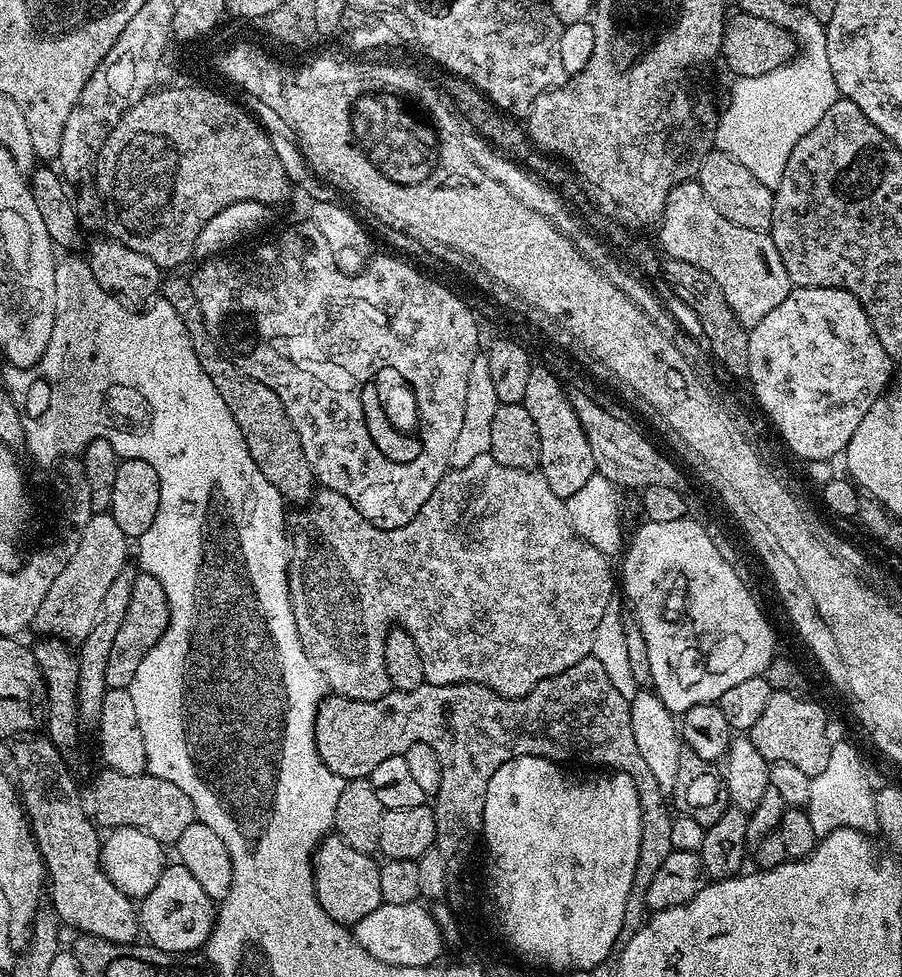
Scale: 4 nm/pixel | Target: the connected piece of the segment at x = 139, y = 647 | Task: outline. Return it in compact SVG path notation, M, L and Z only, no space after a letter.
M143 570L137 571L134 578L134 590L130 593L130 606L126 609L126 618L122 618L122 627L114 637L114 646L110 649L110 659L106 665L106 686L110 688L129 688L134 682L134 674L138 674L138 665L146 654L162 638L168 625L170 606L166 598L166 590L162 590L162 582L154 578L154 574Z

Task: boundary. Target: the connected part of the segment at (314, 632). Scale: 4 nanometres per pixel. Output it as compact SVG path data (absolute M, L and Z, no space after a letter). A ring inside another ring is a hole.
M490 454L482 458L474 458L474 462L466 462L466 466L461 468L452 468L444 473L444 477L438 482L438 486L434 486L434 494L430 494L430 498L426 498L426 506L422 506L422 510L418 510L418 514L410 522L406 522L406 526L395 528L394 530L382 530L378 526L374 526L366 518L362 518L362 514L358 514L358 510L354 510L354 506L350 506L350 502L346 498L342 498L342 494L338 494L334 490L321 487L315 493L309 503L306 503L299 510L294 511L290 516L290 555L288 558L288 597L292 603L294 610L294 622L296 629L300 635L302 646L306 650L306 658L310 658L310 662L314 662L314 666L318 666L318 670L322 674L322 678L330 685L331 691L337 696L342 696L346 700L377 700L382 698L388 692L393 691L390 679L386 676L386 665L383 657L384 639L393 625L403 628L413 638L415 645L418 647L422 658L422 666L424 667L424 678L430 684L481 684L490 690L494 690L500 696L515 698L524 696L530 690L534 690L534 686L538 686L538 682L542 682L551 676L562 674L566 670L570 670L570 666L574 666L574 662L582 662L582 658L592 655L592 647L594 646L594 630L598 630L598 622L602 622L602 614L606 614L609 604L613 603L614 596L612 591L617 591L618 580L614 575L613 561L606 555L602 554L602 550L598 550L594 546L590 546L588 542L583 540L572 528L572 523L568 517L568 506L565 500L558 494L554 494L554 490L550 490L550 485L546 483L546 478L538 470L514 470L514 466L502 466L502 462L498 462Z

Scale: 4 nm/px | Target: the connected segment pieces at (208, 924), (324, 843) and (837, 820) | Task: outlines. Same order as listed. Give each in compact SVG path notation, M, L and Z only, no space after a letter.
M172 862L164 867L158 882L154 882L154 890L139 901L140 931L143 939L158 950L173 954L196 954L212 936L217 911L217 905L208 897L206 890L202 890L194 874L190 874L190 870L179 862Z
M328 834L320 841L312 861L312 884L316 887L316 897L322 910L326 910L326 914L334 922L345 926L355 926L358 922L362 922L362 918L366 918L366 914L378 910L378 906L384 903L382 885L378 879L380 864L372 859L373 857L369 853L354 850L354 846L350 846L338 835Z
M833 743L830 762L826 762L826 770L812 777L810 798L806 811L810 818L810 826L814 826L817 837L823 838L839 828L853 828L868 834L877 827L876 793L872 788L872 776L860 757L860 752L852 744Z

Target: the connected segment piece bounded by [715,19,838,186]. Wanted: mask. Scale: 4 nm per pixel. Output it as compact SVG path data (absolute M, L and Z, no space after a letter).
M809 19L807 23L804 28L804 44L802 40L802 54L778 66L778 70L770 70L770 74L758 74L758 78L742 76L733 79L728 105L725 108L723 105L716 121L715 147L730 154L730 158L742 162L742 166L746 166L746 170L750 170L750 174L754 174L758 182L769 186L779 182L794 146L798 146L798 142L806 138L806 134L810 134L814 126L818 126L822 114L826 114L826 110L830 110L830 106L834 106L838 98L834 74L830 74L830 60L826 58L825 25L819 24L814 19Z

